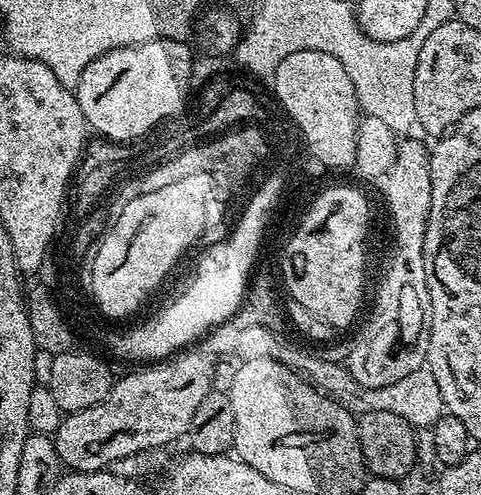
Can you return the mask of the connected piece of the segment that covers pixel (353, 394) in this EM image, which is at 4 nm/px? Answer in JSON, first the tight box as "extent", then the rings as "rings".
{"extent":[208,321,446,429],"rings":[[[226,321],[221,326],[212,328],[211,334],[208,336],[208,350],[217,357],[232,357],[237,361],[247,359],[274,359],[279,361],[285,367],[289,368],[294,375],[305,380],[310,387],[314,387],[320,395],[325,395],[328,399],[333,399],[339,406],[345,407],[350,413],[364,413],[367,411],[378,411],[379,413],[395,413],[395,417],[399,417],[403,421],[407,421],[410,427],[420,429],[432,429],[436,422],[439,421],[441,415],[446,414],[445,402],[443,401],[443,393],[439,393],[439,385],[435,385],[435,377],[427,369],[416,371],[415,373],[407,373],[407,377],[399,377],[399,381],[391,381],[391,385],[383,385],[382,387],[362,387],[357,381],[356,374],[348,366],[336,363],[335,361],[323,361],[318,359],[314,353],[305,352],[303,348],[296,347],[293,343],[284,343],[275,332],[273,327],[266,324],[249,324],[235,321]]]}

